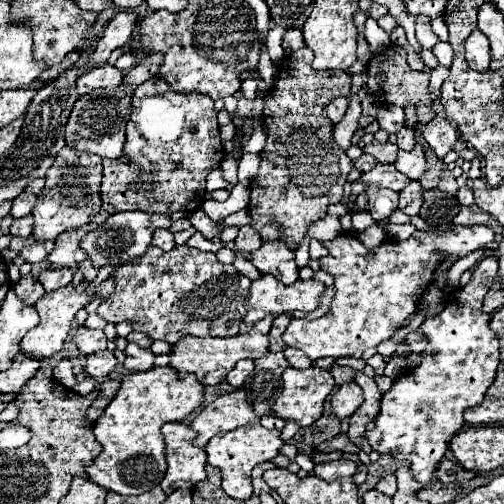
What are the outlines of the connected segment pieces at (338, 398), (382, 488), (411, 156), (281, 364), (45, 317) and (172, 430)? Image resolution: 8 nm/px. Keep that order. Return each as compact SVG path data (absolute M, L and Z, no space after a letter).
M345 382L331 398L333 412L339 420L351 416L361 406L361 402L363 402L363 390L355 382Z
M389 474L389 476L385 476L385 478L381 478L379 482L377 482L377 486L375 486L379 492L383 492L383 494L387 494L387 496L393 496L395 492L397 492L397 480L395 480L395 476L393 474Z
M417 144L411 152L401 152L397 154L395 160L395 168L405 174L411 180L419 180L423 176L423 172L427 170L427 162L425 162L425 152L421 148L421 144Z
M267 352L255 360L255 370L245 380L243 390L249 394L249 402L259 416L273 414L271 404L277 400L277 394L281 394L281 374L285 368L289 368L289 362L283 352Z
M67 284L65 288L59 288L55 292L47 292L35 304L35 310L41 316L41 322L33 330L29 330L25 334L25 338L21 342L21 352L31 354L33 358L47 358L47 356L53 356L55 352L59 352L63 348L63 342L65 342L65 338L69 334L69 328L71 328L71 322L73 322L77 310L85 308L91 300L93 300L93 294L79 292L73 284Z
M169 422L169 424L163 424L163 436L165 436L165 444L167 444L167 472L165 472L165 478L161 482L161 488L163 492L169 496L173 490L177 488L193 488L197 482L205 480L207 478L207 472L205 472L205 450L195 446L193 440L197 438L197 432L183 424L183 422Z

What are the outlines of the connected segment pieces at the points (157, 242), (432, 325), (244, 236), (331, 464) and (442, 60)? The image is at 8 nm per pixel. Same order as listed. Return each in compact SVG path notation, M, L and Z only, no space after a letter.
M155 230L153 234L153 246L159 246L161 250L171 250L175 246L173 242L173 234L169 230Z
M489 256L483 258L477 268L471 274L471 280L467 286L459 288L457 294L449 296L449 302L445 304L443 312L439 312L437 316L427 318L417 330L427 338L427 348L421 352L423 360L419 366L405 370L405 374L401 374L399 378L393 380L393 386L383 394L381 398L381 412L375 418L375 428L365 432L365 440L369 442L369 446L379 452L379 454L409 454L413 458L403 458L409 460L413 476L421 482L421 484L429 484L433 478L433 472L437 468L437 464L443 460L449 440L463 428L465 420L463 420L463 412L475 404L481 404L485 398L487 388L493 384L495 380L495 372L499 366L499 340L497 334L489 328L489 320L491 316L483 312L483 296L489 292L493 280L497 274L497 258Z
M251 226L239 228L239 234L237 234L237 238L235 238L235 248L237 248L237 250L249 254L249 252L257 250L261 244L263 244L263 242L261 242L259 234L257 234Z
M339 458L339 460L329 460L329 462L315 464L313 472L315 472L315 476L319 476L323 480L337 480L337 478L353 476L357 472L357 464L353 460Z
M439 42L435 48L433 48L437 60L441 66L451 66L453 62L453 48L447 44L447 42Z

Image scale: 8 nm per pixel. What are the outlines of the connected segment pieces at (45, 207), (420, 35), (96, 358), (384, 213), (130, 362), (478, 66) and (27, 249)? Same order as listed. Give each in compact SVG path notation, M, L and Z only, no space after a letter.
M65 146L61 154L57 154L53 166L47 172L45 188L37 198L37 204L33 206L31 214L35 218L33 224L33 236L35 238L57 238L57 234L65 232L73 226L83 226L89 222L91 216L97 214L99 206L99 184L101 184L101 158L73 150Z
M417 16L417 40L423 48L433 48L439 42L431 30L431 20L425 16Z
M101 350L101 352L89 354L85 358L85 372L89 376L101 380L101 378L107 378L113 372L115 364L117 364L117 360L115 360L113 352L111 350Z
M369 186L367 196L369 196L369 214L373 216L375 222L387 220L397 210L397 204L399 204L397 192L391 192L379 186Z
M133 342L127 346L125 356L127 356L125 368L129 370L149 370L153 368L153 362L155 362L155 354L149 348L141 348Z
M473 30L469 34L469 38L465 40L465 56L473 70L485 72L489 68L491 54L489 54L489 40L485 38L485 34L481 34L479 30Z
M13 236L9 246L5 248L3 256L7 260L15 260L15 258L23 258L25 262L43 262L49 254L49 250L53 250L53 240L35 240L33 236L29 238L17 238Z

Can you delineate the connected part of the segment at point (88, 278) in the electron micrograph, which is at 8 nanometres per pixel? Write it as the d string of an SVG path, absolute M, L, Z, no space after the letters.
M88 259L84 260L78 266L78 269L81 270L84 275L82 282L90 284L97 277L98 270L93 266L92 262Z

